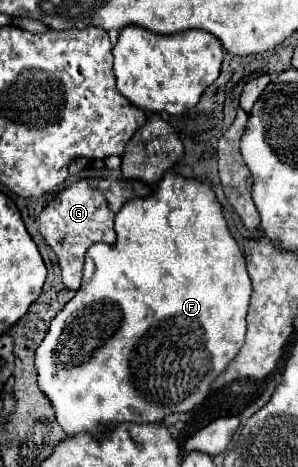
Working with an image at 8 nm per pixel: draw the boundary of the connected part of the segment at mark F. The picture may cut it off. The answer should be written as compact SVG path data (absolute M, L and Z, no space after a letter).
M167 171L163 179L157 183L157 189L147 197L135 197L127 201L121 211L115 217L115 229L117 229L117 243L105 245L95 243L89 247L85 255L85 271L83 271L83 283L75 297L59 311L57 319L51 321L49 331L39 345L35 353L35 367L39 371L39 387L49 397L49 401L55 407L57 421L65 429L67 435L77 435L83 431L93 433L95 437L101 437L103 431L109 429L111 423L161 423L171 413L185 413L199 405L209 395L209 385L225 371L229 361L239 353L245 331L247 331L247 309L249 309L249 297L251 297L251 279L245 269L245 257L229 233L227 221L223 217L221 203L217 201L211 183L203 177L183 177L175 171Z

